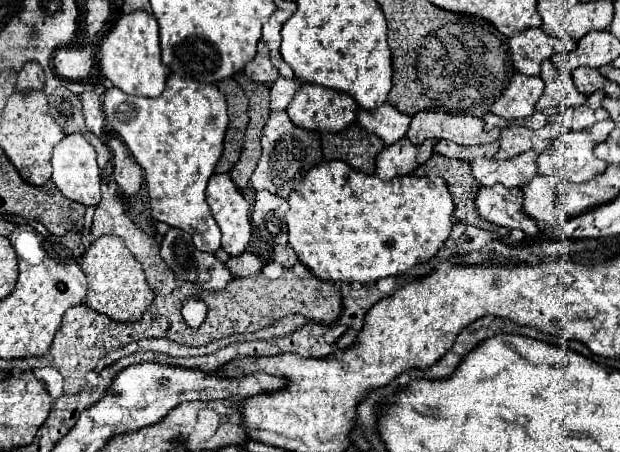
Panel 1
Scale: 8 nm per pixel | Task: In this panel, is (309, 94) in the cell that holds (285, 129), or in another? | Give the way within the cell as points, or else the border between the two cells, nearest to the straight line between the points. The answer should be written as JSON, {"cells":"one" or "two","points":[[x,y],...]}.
{"cells":"two","points":[[286,110],[293,124],[305,130],[319,131],[321,134]]}

